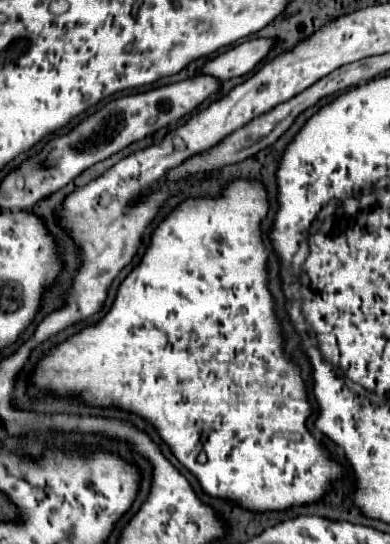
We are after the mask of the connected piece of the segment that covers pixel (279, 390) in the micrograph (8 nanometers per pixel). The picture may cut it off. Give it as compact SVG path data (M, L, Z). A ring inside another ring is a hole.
M236 180L232 182L224 192L222 198L190 198L184 200L172 214L166 216L166 220L154 230L150 248L146 250L142 262L138 268L130 272L130 276L120 284L116 300L110 308L110 312L92 328L84 330L84 334L78 334L66 342L62 342L58 348L54 348L54 354L48 354L36 368L32 382L38 388L50 388L60 394L82 394L82 398L96 406L120 406L124 410L136 412L150 420L162 440L172 448L174 456L184 464L198 480L206 494L216 498L230 498L244 508L266 512L266 510L286 510L290 506L298 504L310 504L320 500L330 480L336 480L344 474L344 468L334 464L330 458L324 456L324 450L320 444L312 438L312 434L306 430L304 418L310 416L310 402L306 398L306 386L302 384L300 372L296 366L292 366L282 350L282 336L280 326L274 318L274 300L266 288L266 250L260 242L260 220L268 212L268 200L266 190L258 182L246 182Z

